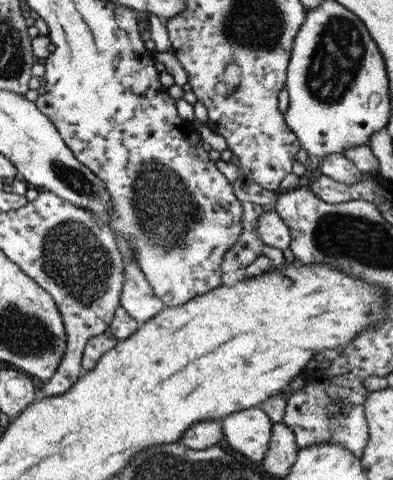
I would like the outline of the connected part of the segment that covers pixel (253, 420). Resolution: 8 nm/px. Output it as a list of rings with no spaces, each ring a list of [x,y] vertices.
[[[259,406],[232,413],[221,423],[224,441],[254,463],[266,453],[272,424]]]

